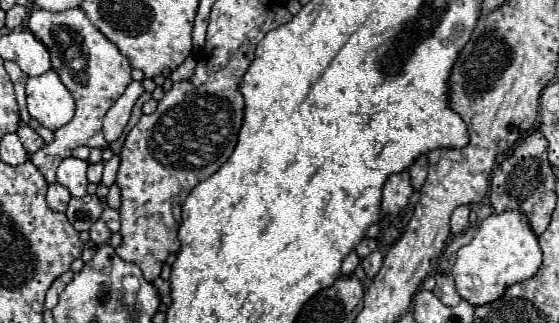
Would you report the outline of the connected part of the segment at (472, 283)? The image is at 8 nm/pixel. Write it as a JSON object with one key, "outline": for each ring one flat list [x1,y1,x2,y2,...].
{"outline":[[506,210,502,214,490,214,478,228,478,234,470,244,458,250,452,274,456,280,458,294,472,306,494,302,504,290,516,282,532,278,542,264,542,250,536,234,532,232,530,220,520,210]]}

